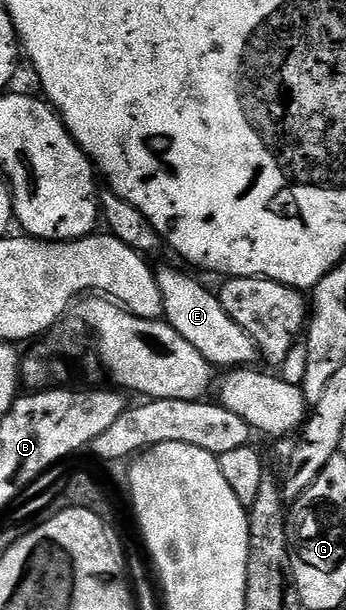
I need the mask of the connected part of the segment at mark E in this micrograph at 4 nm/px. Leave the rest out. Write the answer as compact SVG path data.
M158 267L156 271L158 285L160 287L160 297L162 298L162 313L165 322L169 323L188 345L193 345L211 365L218 369L238 369L243 365L250 365L256 359L256 348L254 343L224 313L220 305L217 294L206 287L201 287L190 275L185 275L182 271L177 271L174 267Z

